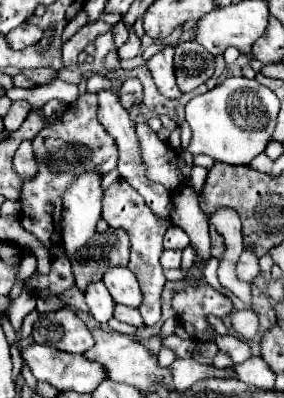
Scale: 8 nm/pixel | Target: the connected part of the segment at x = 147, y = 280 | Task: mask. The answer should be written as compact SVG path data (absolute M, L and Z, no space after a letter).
M124 179L114 181L106 189L104 199L102 199L102 219L106 219L110 227L122 227L122 229L128 231L130 243L132 243L132 255L130 255L128 269L136 275L136 279L140 283L140 289L142 289L142 295L144 295L144 301L140 305L140 315L144 319L144 325L156 325L160 321L160 317L162 317L160 293L162 293L162 287L166 283L166 277L162 275L162 265L158 261L162 251L164 251L162 237L164 237L164 233L168 229L166 219L154 215L150 211L150 207L146 207L146 203L138 195L138 191L134 191Z

